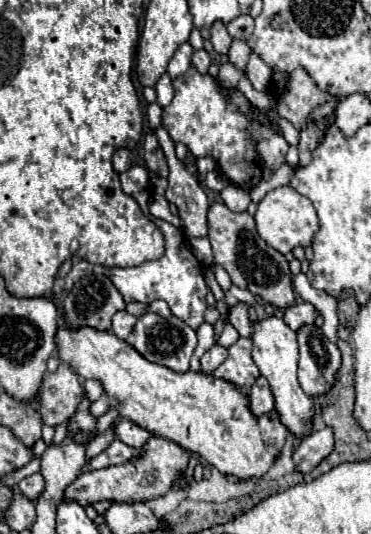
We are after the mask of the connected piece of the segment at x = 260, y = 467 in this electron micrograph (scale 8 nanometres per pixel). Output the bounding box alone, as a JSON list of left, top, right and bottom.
[57,324,287,480]

